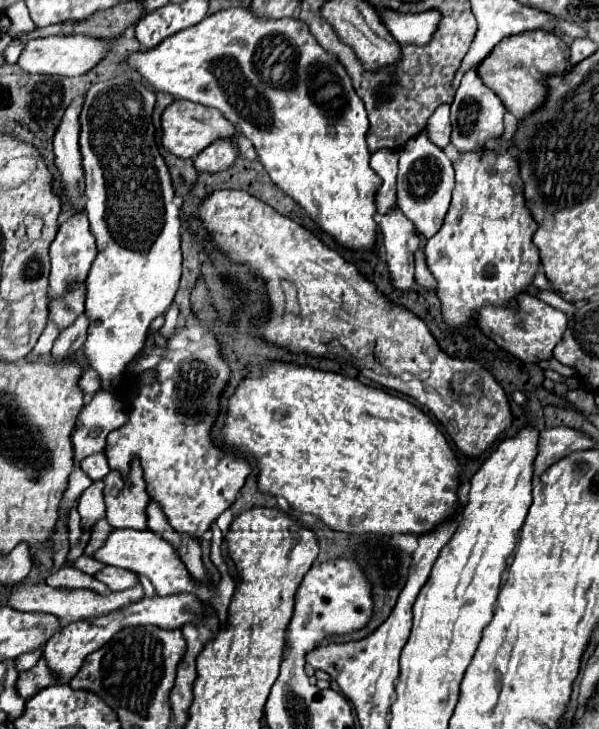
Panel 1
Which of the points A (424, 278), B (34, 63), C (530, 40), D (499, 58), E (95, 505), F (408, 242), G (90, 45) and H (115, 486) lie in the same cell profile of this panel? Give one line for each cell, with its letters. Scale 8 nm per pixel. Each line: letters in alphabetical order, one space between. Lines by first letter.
A
B G
C D
E
F
H

